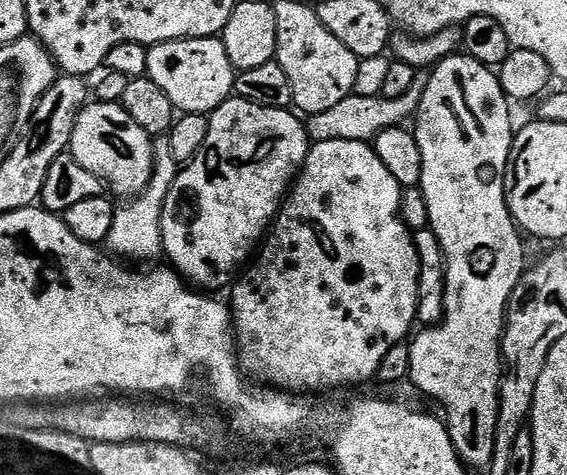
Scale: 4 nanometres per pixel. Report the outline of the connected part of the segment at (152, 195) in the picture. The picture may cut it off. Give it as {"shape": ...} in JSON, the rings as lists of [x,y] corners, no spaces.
{"shape":[[[168,136],[153,141],[153,174],[147,187],[136,197],[118,204],[115,208],[115,220],[111,223],[107,249],[112,256],[129,263],[153,263],[163,253],[163,235],[161,234],[161,216],[167,191],[175,183],[179,172],[179,162],[171,155]]]}

